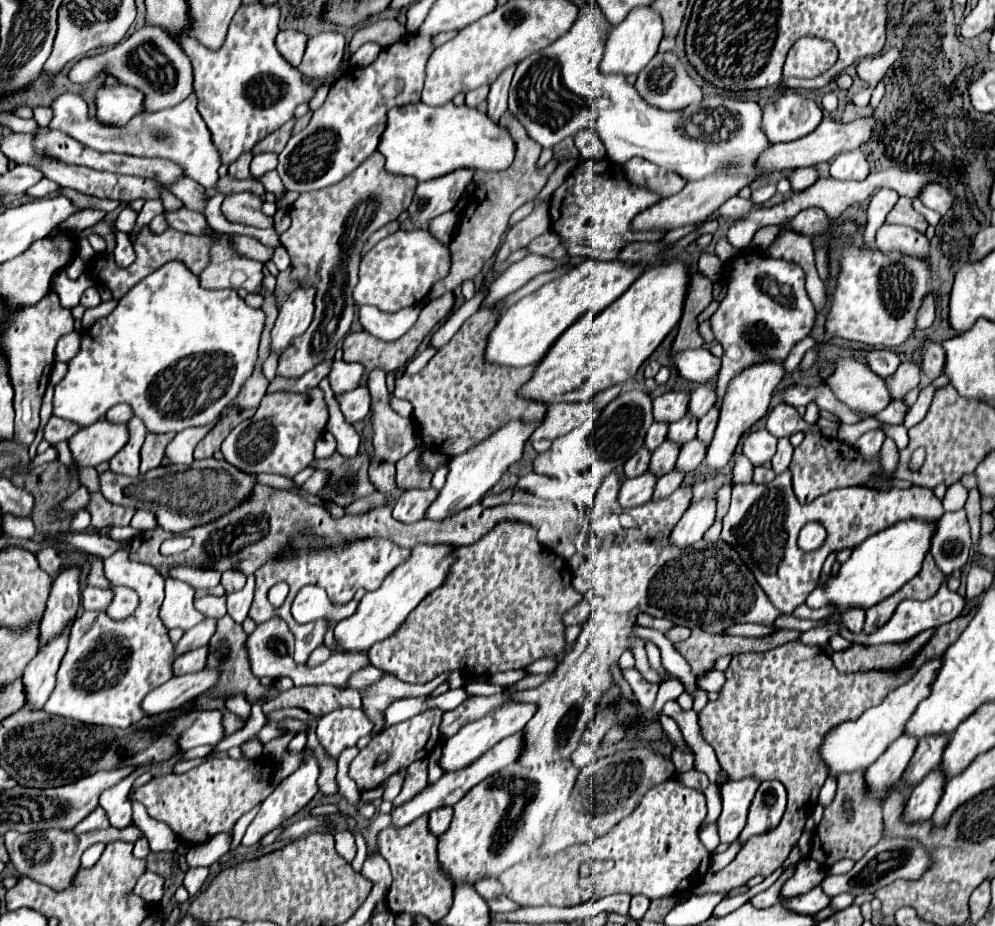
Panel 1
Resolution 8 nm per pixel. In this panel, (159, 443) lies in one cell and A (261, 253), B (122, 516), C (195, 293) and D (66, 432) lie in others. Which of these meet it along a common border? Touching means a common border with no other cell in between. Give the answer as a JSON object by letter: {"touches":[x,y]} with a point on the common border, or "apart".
{"A":"apart","B":"apart","C":{"touches":[163,433]},"D":"apart"}

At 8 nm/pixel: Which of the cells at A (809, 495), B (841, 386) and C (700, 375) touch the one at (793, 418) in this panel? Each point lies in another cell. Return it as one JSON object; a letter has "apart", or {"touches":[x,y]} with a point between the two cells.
{"A":{"touches":[813,430]},"B":"apart","C":"apart"}

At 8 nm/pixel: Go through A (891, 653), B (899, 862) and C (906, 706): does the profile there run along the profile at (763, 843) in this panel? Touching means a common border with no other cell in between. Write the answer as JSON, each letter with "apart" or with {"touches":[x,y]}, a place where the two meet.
{"A":{"touches":[878,668]},"B":"apart","C":{"touches":[864,710]}}

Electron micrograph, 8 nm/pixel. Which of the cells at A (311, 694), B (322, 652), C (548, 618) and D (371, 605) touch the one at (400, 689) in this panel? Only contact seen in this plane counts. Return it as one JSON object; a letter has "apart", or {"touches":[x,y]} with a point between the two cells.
{"A":{"touches":[361,698]},"B":"apart","C":{"touches":[415,683]},"D":"apart"}

